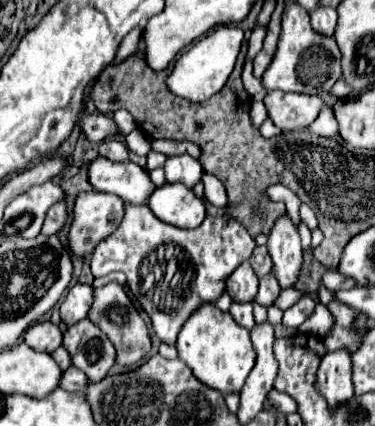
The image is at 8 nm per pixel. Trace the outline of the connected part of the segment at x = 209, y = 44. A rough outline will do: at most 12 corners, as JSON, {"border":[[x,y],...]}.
{"border":[[214,29],[180,57],[168,89],[206,101],[226,85],[244,31]]}

